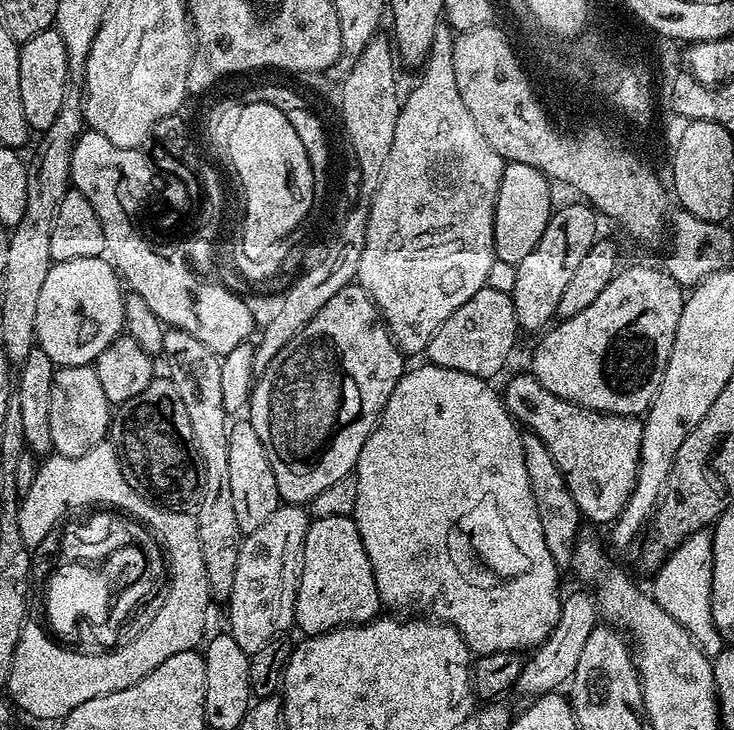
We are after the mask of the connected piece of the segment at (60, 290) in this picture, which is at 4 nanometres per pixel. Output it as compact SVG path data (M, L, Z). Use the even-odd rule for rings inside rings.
M104 256L53 263L38 297L35 343L60 368L91 365L124 332L125 295L121 277Z

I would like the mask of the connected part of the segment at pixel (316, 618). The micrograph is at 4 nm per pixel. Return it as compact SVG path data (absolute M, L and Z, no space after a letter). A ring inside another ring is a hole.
M351 515L344 516L320 516L311 521L308 525L306 542L304 543L304 557L300 560L300 581L296 587L296 618L295 627L304 631L305 637L321 636L323 632L332 632L335 628L342 628L349 624L366 624L369 620L375 620L381 615L382 605L378 586L374 582L374 570L370 570L370 558L366 558L366 546L362 546L362 534L358 534L358 526L352 521Z

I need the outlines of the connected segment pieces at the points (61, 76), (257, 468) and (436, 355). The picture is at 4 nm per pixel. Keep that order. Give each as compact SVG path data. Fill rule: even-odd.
M55 27L42 30L42 34L34 34L34 38L20 44L20 61L18 62L18 90L22 90L22 110L26 113L26 122L33 133L43 134L58 118L58 110L62 107L62 98L68 89L68 59L66 46L62 46L62 38Z
M236 418L231 421L228 430L230 446L230 491L234 497L234 515L238 518L241 533L247 534L258 530L270 514L279 508L282 501L278 494L278 482L274 482L274 470L270 466L270 458L266 458L266 446L262 446L262 438L258 438L258 430L254 430L251 419Z
M486 286L478 290L470 302L462 302L462 306L438 326L434 338L430 338L426 356L431 363L446 370L462 370L462 374L493 378L507 366L508 355L516 344L516 332L520 331L511 295Z

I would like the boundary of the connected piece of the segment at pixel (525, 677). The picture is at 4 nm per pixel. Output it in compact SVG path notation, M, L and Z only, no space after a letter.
M591 591L588 592L572 592L569 596L567 593L563 597L560 613L558 614L558 622L554 626L554 630L550 630L550 634L525 659L524 669L522 674L518 674L515 686L517 693L521 692L522 695L528 696L524 698L544 696L547 692L563 689L563 684L565 687L571 681L574 670L578 670L578 658L582 655L584 647L586 647L586 638L590 638L590 634L598 626L598 600Z

